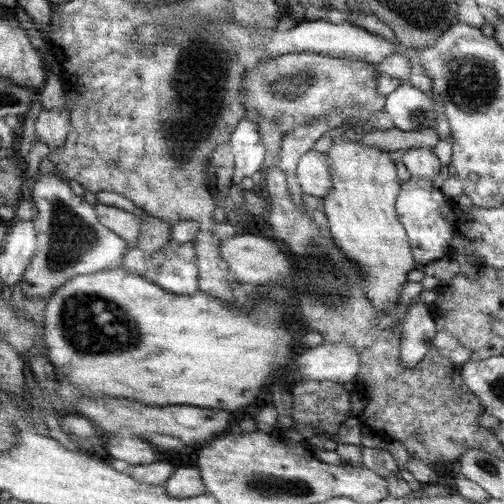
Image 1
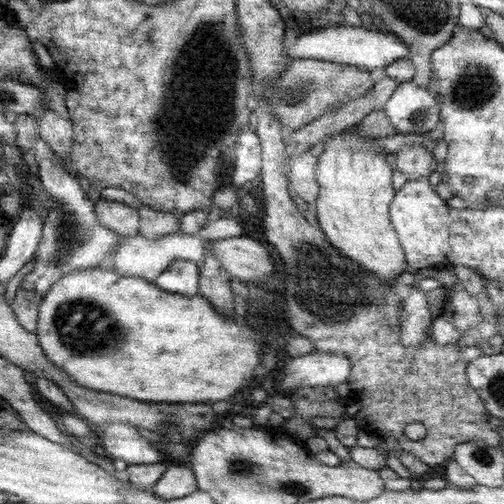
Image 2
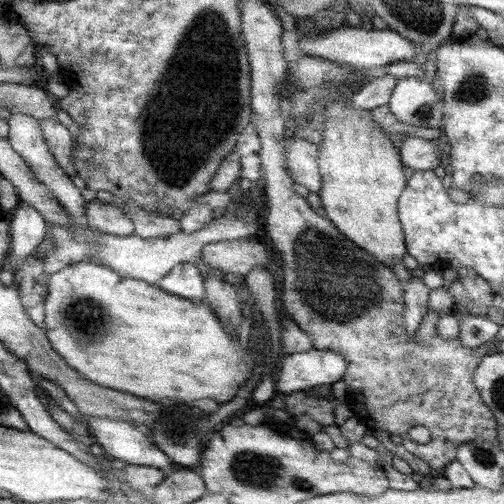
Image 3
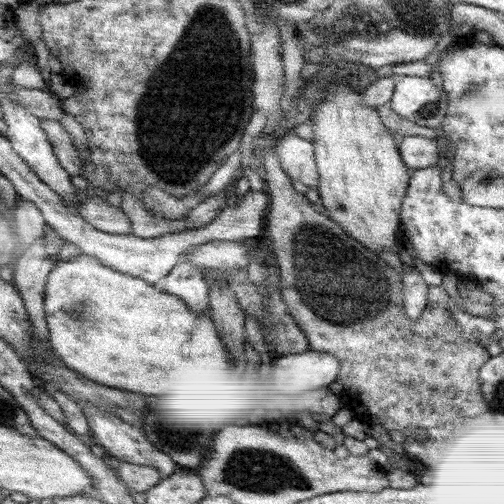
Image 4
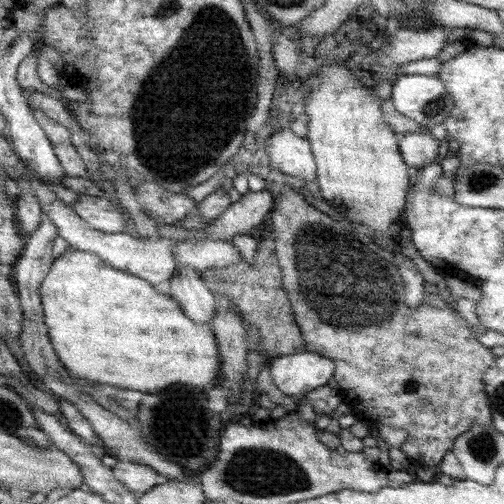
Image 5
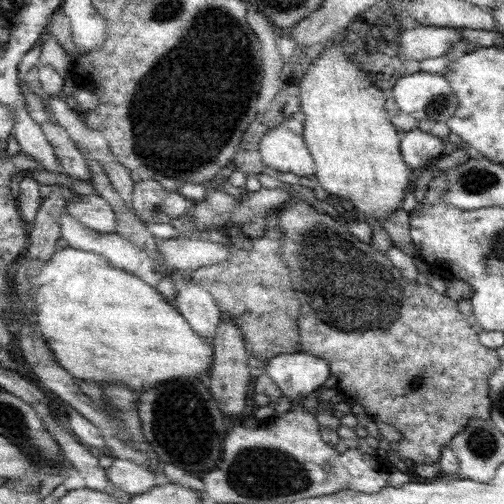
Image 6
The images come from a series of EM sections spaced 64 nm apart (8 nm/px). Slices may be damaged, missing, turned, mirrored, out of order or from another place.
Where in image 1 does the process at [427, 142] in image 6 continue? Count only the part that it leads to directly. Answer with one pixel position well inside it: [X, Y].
[423, 164]

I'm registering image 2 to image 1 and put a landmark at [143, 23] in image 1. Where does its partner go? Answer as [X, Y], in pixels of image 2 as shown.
[142, 27]

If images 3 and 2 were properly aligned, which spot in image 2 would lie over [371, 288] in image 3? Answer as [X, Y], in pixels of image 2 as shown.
[368, 294]

